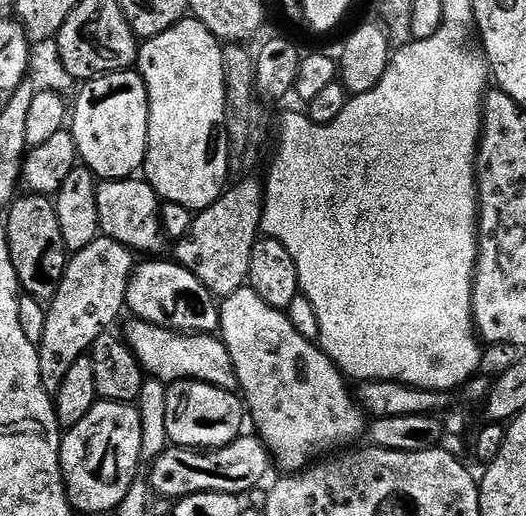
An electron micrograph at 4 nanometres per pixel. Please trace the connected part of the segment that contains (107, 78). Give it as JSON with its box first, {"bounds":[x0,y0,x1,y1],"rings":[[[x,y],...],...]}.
{"bounds":[71,71,149,181],"rings":[[[122,71],[94,76],[93,80],[84,82],[78,89],[81,90],[77,93],[77,102],[72,102],[71,105],[71,132],[77,144],[78,158],[83,162],[84,168],[90,169],[90,171],[93,172],[94,178],[100,179],[101,181],[123,181],[132,178],[134,174],[136,174],[133,172],[135,172],[136,169],[138,172],[138,170],[144,166],[145,152],[149,149],[149,96],[147,95],[145,81],[141,77],[140,72]]]}

